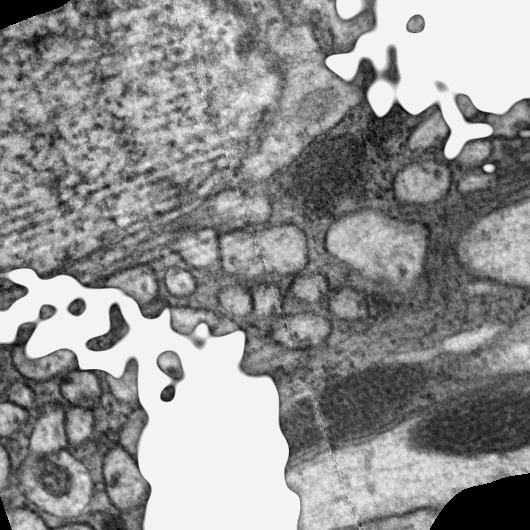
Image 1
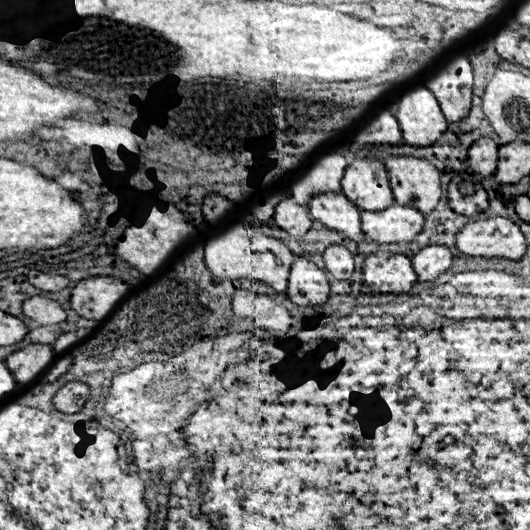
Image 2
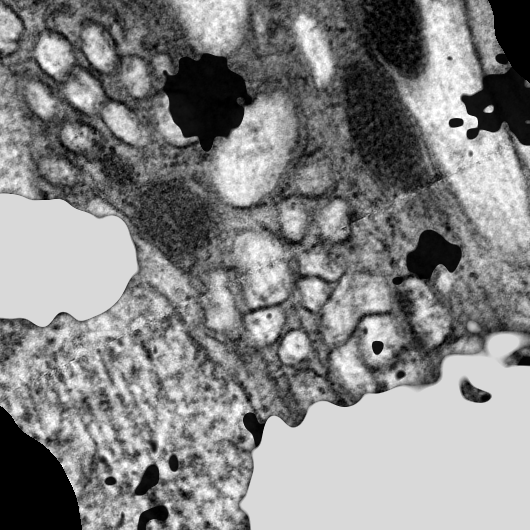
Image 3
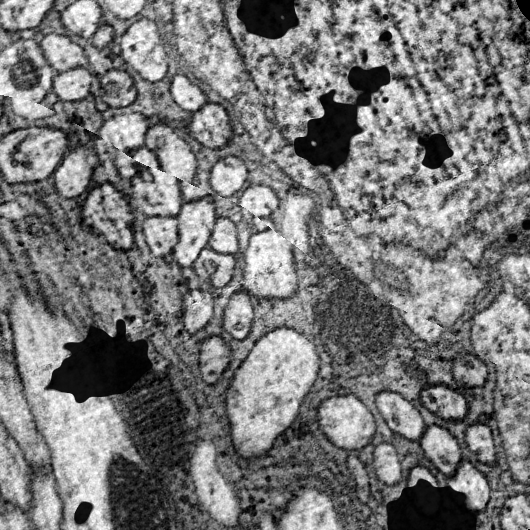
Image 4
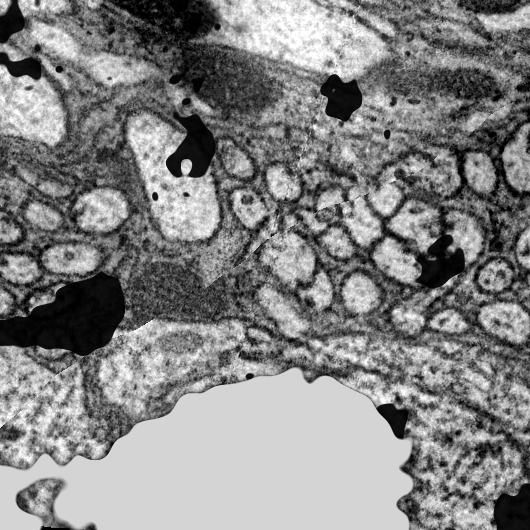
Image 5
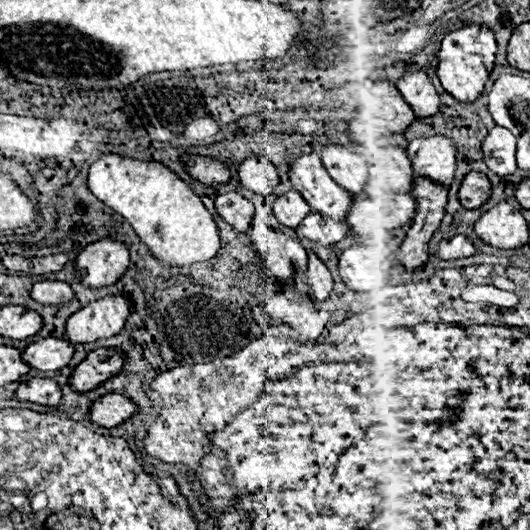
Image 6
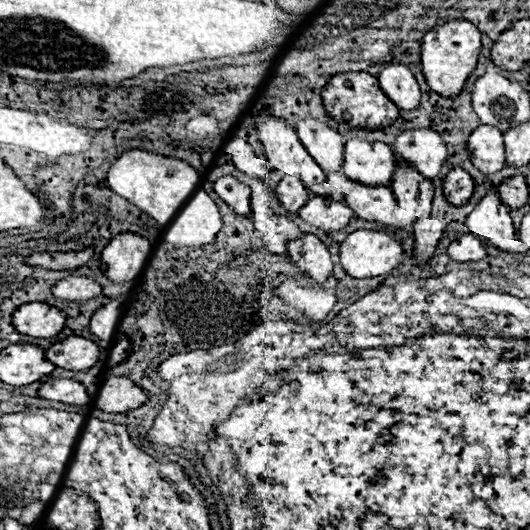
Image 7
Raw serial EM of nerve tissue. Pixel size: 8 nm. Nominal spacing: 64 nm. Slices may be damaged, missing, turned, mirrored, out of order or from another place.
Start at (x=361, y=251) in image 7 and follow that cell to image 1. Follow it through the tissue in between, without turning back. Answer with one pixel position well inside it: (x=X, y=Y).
(x=179, y=282)

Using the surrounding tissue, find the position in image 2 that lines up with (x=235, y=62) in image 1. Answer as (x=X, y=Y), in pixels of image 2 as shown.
(x=220, y=460)

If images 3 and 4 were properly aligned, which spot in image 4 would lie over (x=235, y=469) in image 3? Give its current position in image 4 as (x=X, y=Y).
(x=298, y=58)

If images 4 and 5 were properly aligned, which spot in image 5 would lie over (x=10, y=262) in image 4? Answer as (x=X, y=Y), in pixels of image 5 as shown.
(x=443, y=87)

